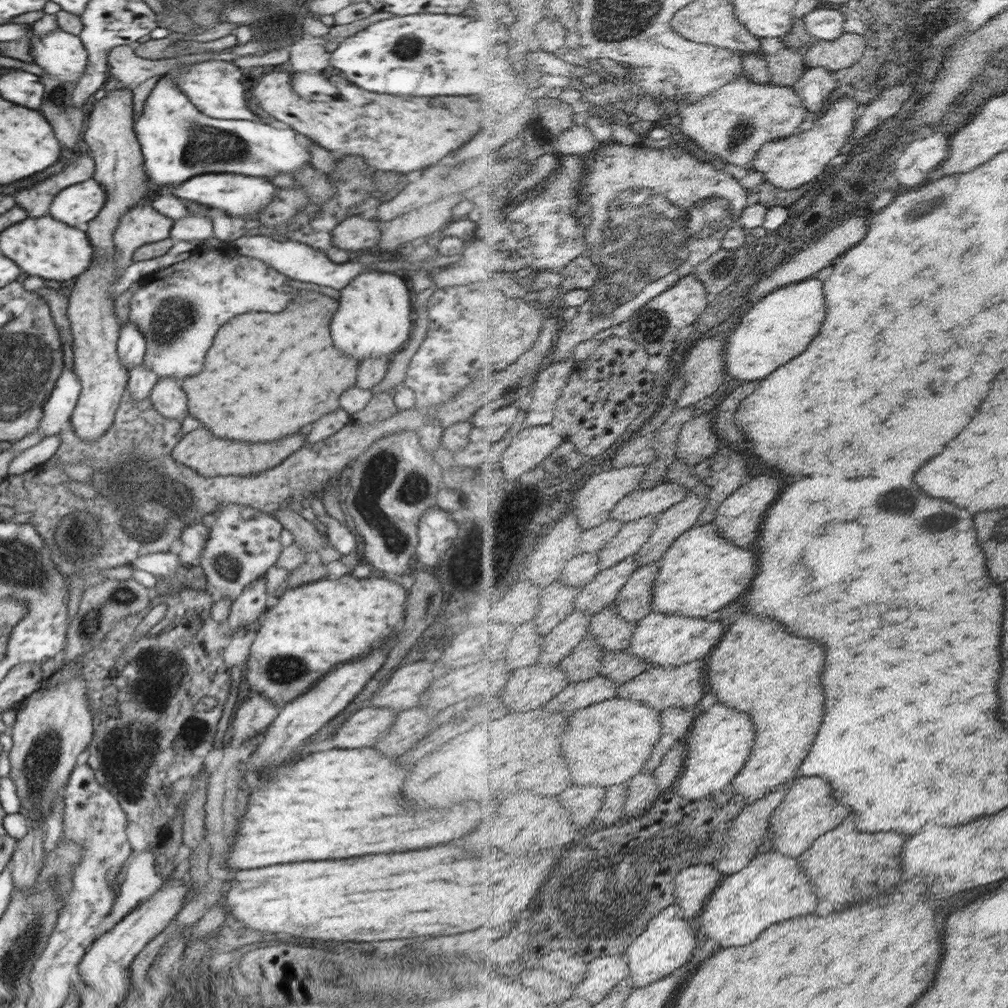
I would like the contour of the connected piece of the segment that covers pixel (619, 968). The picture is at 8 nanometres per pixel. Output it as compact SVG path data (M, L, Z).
M624 954L598 958L590 964L588 976L578 985L574 996L600 1004L618 984L629 977L630 969Z

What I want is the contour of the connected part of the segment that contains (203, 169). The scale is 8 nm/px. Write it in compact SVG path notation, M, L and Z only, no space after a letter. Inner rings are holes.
M174 69L159 79L145 100L144 108L141 114L137 116L133 127L144 157L145 173L154 184L158 184L158 186L178 184L178 182L184 182L192 176L206 174L206 172L230 172L237 175L270 179L273 176L288 173L293 176L296 169L304 165L310 166L308 147L296 142L298 134L292 130L276 130L272 126L260 124L260 122L226 121L202 114L189 99L189 96L177 85L175 78L181 72L183 72L182 69Z

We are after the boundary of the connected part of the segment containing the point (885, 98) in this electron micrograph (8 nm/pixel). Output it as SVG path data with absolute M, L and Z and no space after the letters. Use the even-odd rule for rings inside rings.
M901 83L900 86L894 86L892 90L886 90L874 102L868 104L868 112L857 120L857 129L851 138L851 145L847 150L854 148L855 140L862 140L874 128L884 124L888 118L896 116L902 110L901 106L906 104L906 100L910 100L912 94L914 94L914 88L910 88L910 84L902 86Z

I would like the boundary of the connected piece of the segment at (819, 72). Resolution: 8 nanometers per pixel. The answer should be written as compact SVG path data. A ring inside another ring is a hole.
M824 66L810 67L808 72L804 74L804 78L792 87L798 92L800 98L804 98L808 111L817 112L826 106L824 102L838 88L838 80L834 76L834 71L829 68Z

